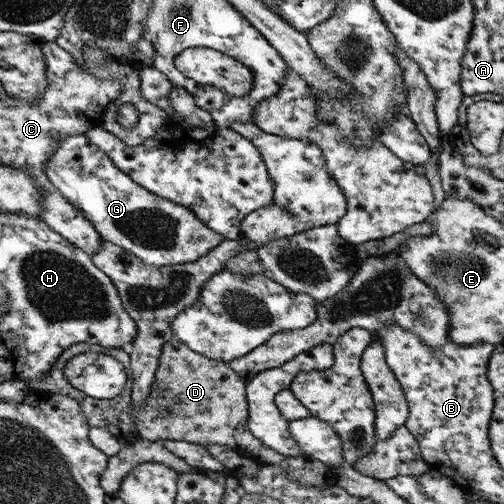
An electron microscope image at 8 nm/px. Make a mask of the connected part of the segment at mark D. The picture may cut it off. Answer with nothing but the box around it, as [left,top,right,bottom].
[131,338,286,465]

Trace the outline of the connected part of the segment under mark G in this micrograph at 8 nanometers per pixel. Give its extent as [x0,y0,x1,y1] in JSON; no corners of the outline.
[45,134,226,267]

